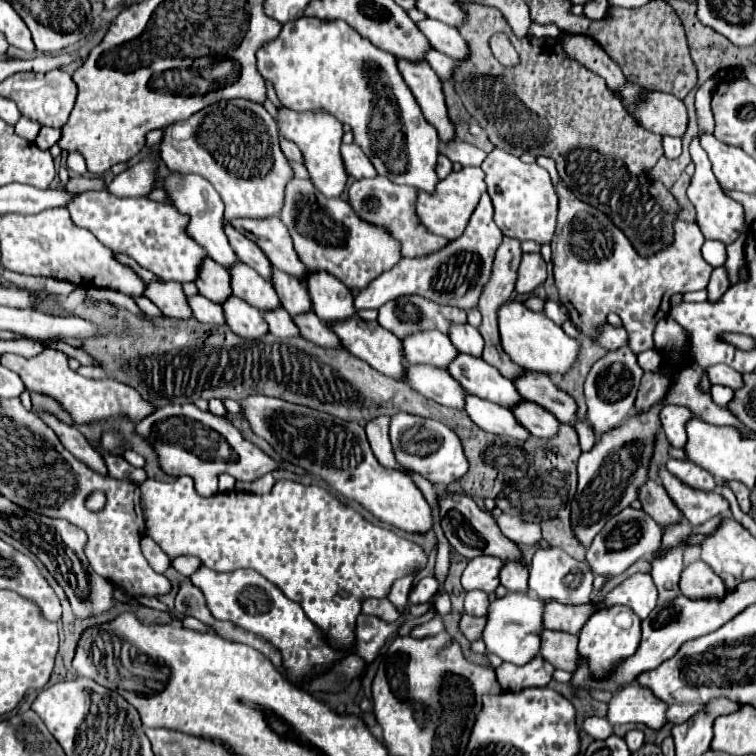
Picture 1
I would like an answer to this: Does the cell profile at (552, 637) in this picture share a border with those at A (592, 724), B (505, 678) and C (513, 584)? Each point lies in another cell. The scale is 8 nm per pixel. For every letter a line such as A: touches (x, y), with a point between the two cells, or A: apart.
A: apart
B: touches (548, 661)
C: apart

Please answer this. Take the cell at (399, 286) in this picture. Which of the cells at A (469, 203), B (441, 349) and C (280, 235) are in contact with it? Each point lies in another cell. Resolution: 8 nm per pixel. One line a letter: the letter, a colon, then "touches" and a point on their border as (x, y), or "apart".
A: touches (469, 218)
B: apart
C: apart

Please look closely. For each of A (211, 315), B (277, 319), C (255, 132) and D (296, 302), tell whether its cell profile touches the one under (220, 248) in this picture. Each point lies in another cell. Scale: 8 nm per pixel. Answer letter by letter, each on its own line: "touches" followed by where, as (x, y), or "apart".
A: apart
B: apart
C: touches (211, 186)
D: apart

